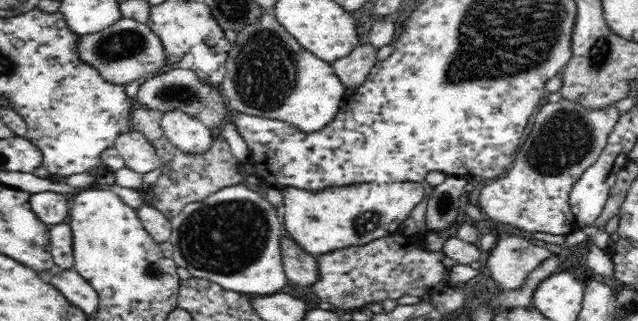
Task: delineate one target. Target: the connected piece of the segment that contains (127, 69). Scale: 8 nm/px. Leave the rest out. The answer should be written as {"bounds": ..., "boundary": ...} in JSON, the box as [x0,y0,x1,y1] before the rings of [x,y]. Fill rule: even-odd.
{"bounds":[78,16,167,86],"boundary":[[[124,16],[100,32],[80,35],[78,55],[86,63],[98,68],[104,80],[124,86],[133,80],[146,80],[149,75],[158,72],[160,66],[167,64],[162,41],[152,29],[146,23]]]}

